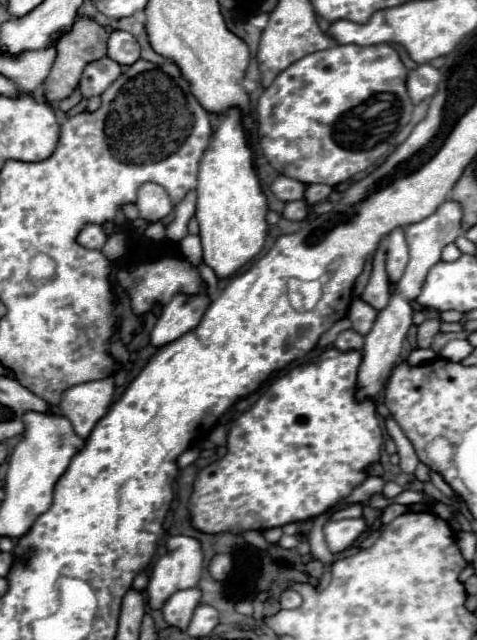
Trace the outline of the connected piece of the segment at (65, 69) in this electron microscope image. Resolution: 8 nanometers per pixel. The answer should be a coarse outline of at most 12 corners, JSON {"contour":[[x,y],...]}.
{"contour":[[88,17],[56,41],[44,99],[62,101],[90,61],[106,57],[108,31]]}

